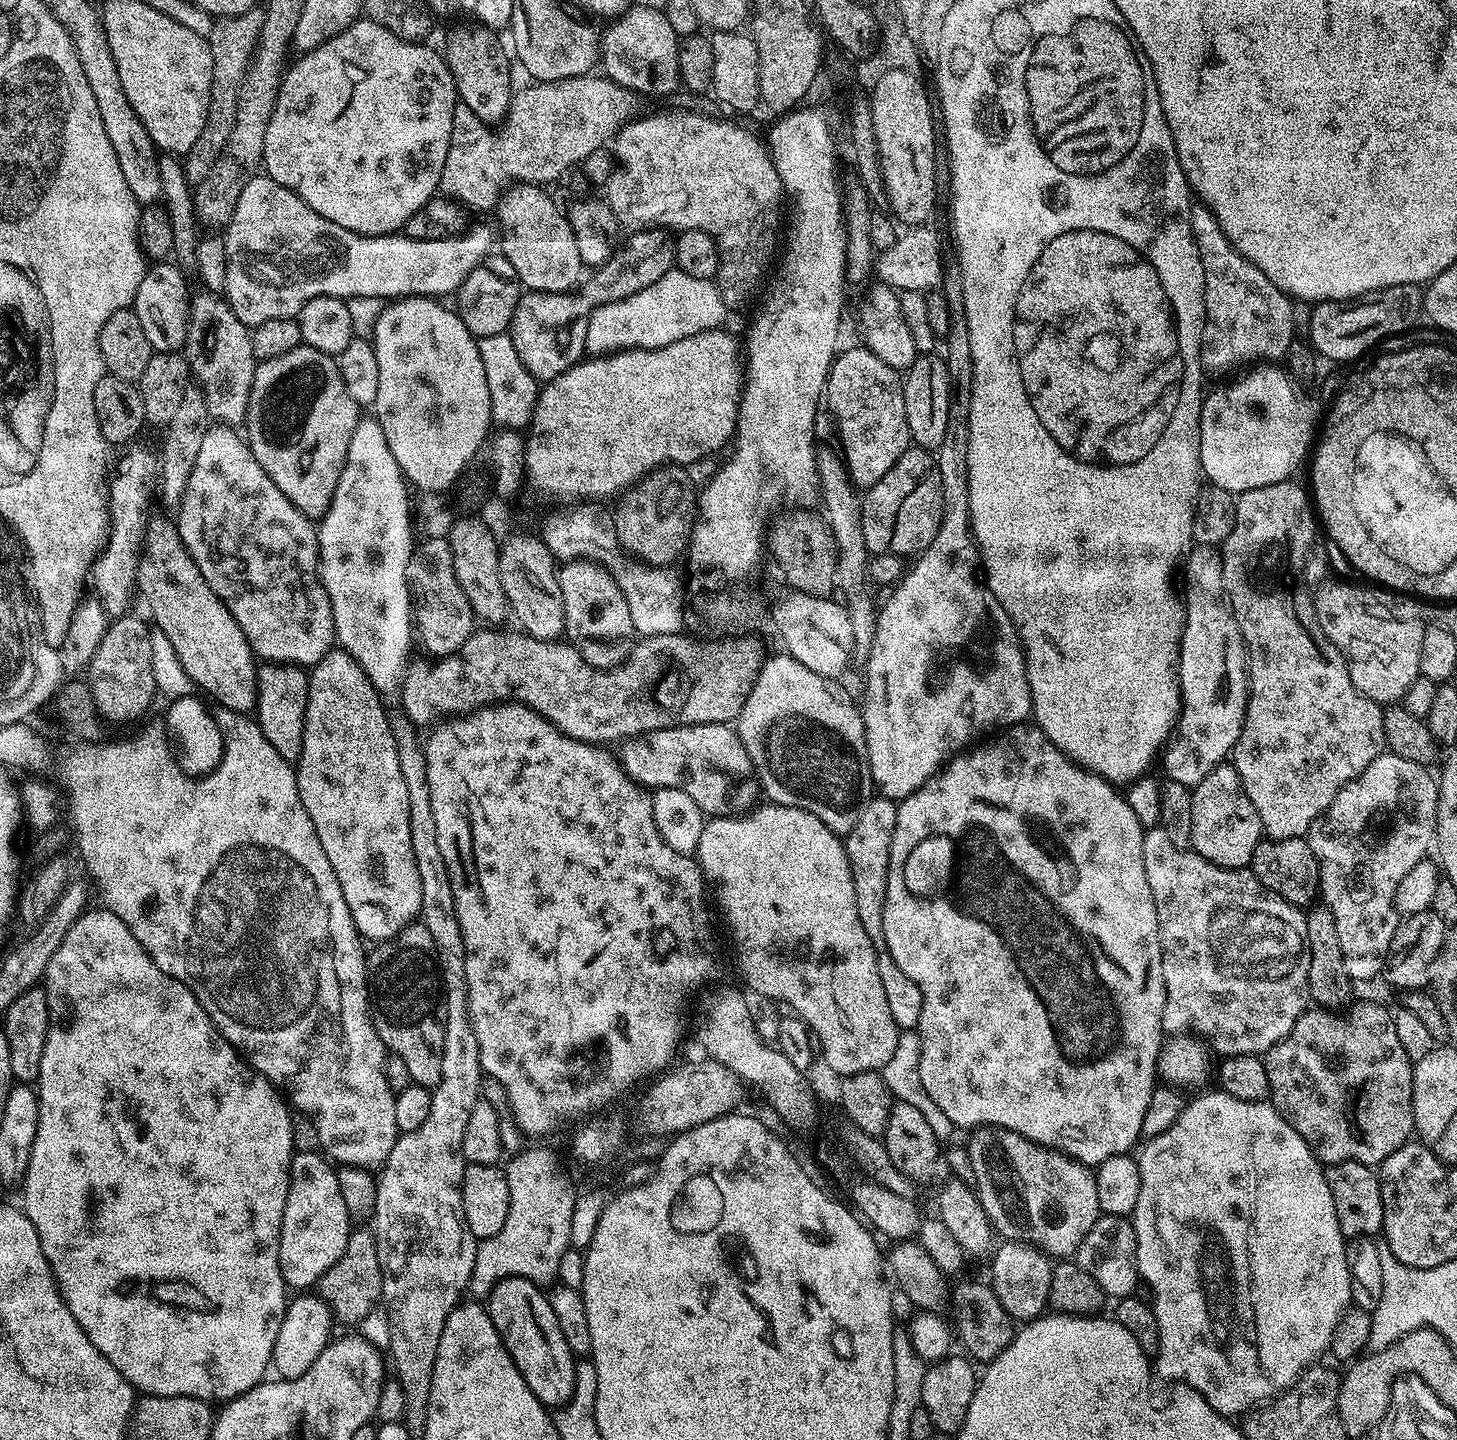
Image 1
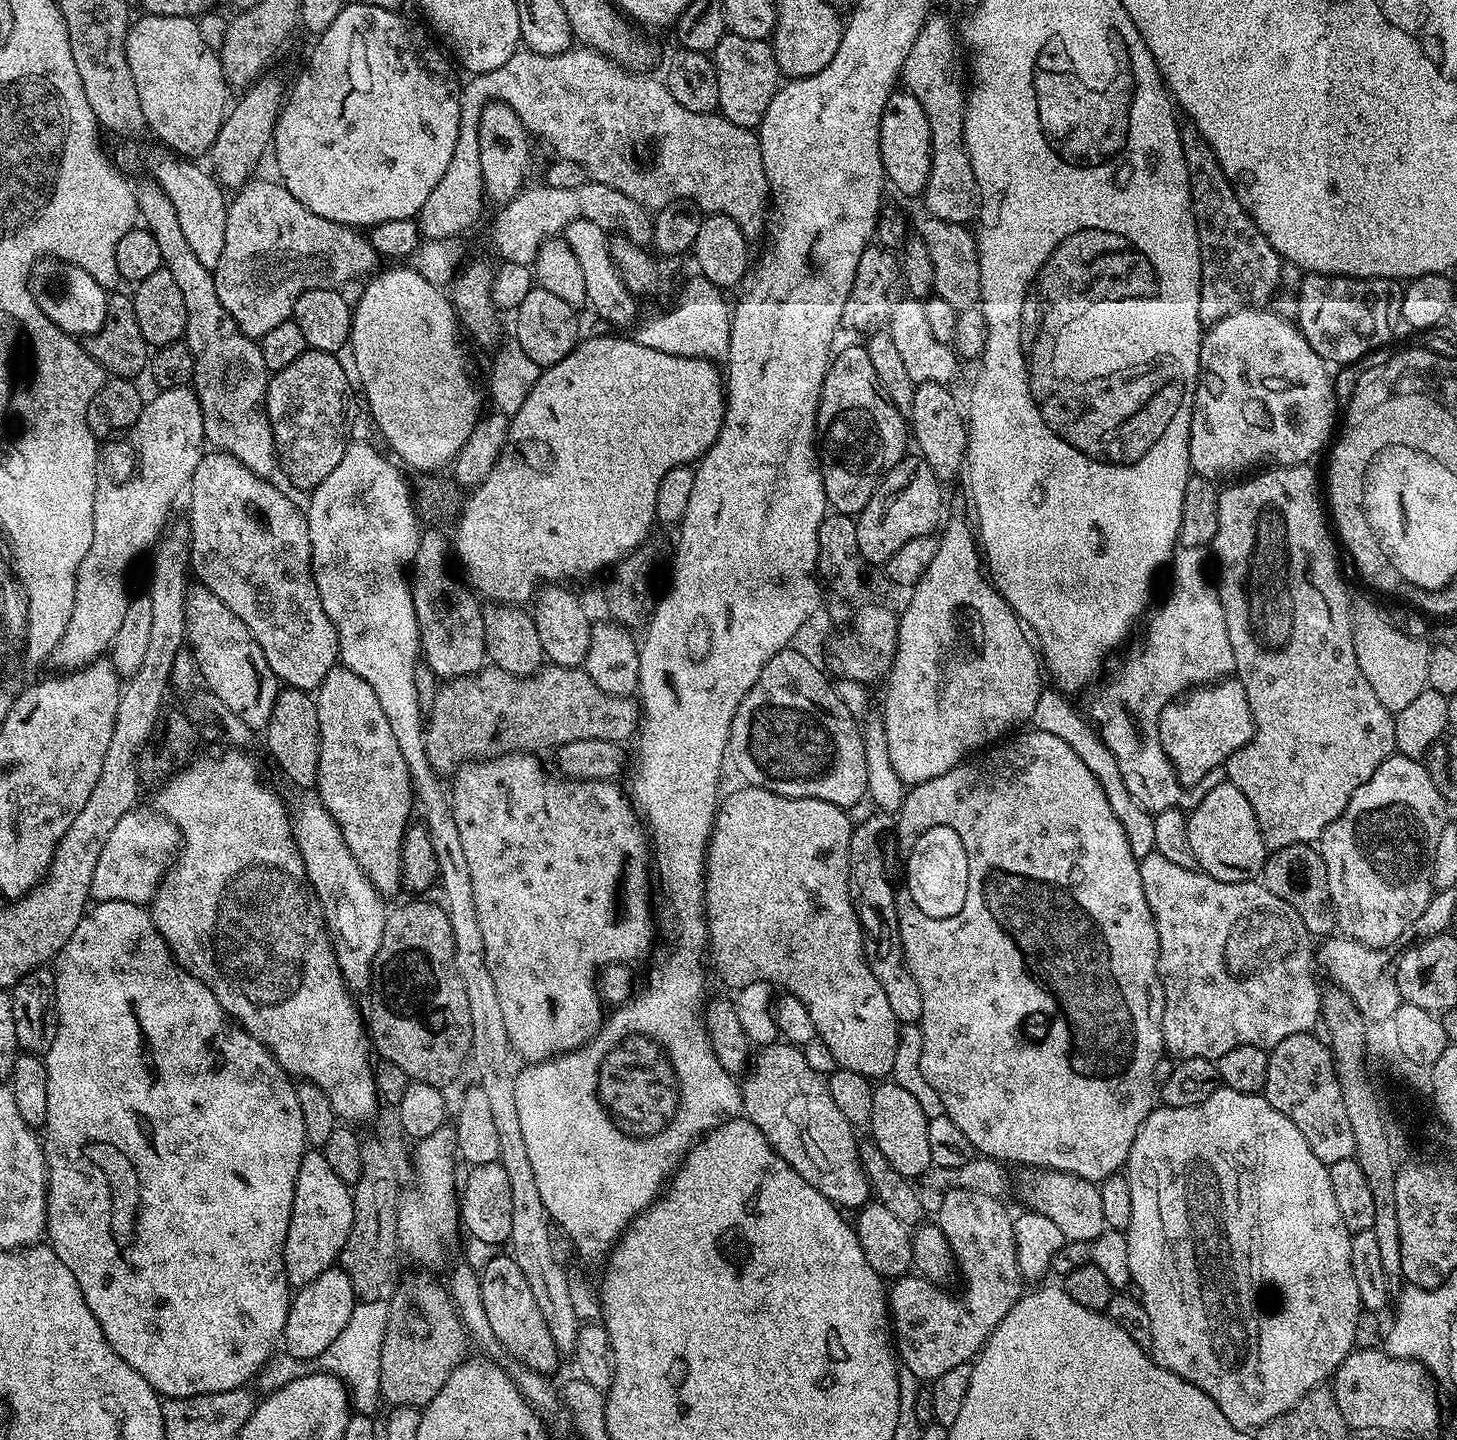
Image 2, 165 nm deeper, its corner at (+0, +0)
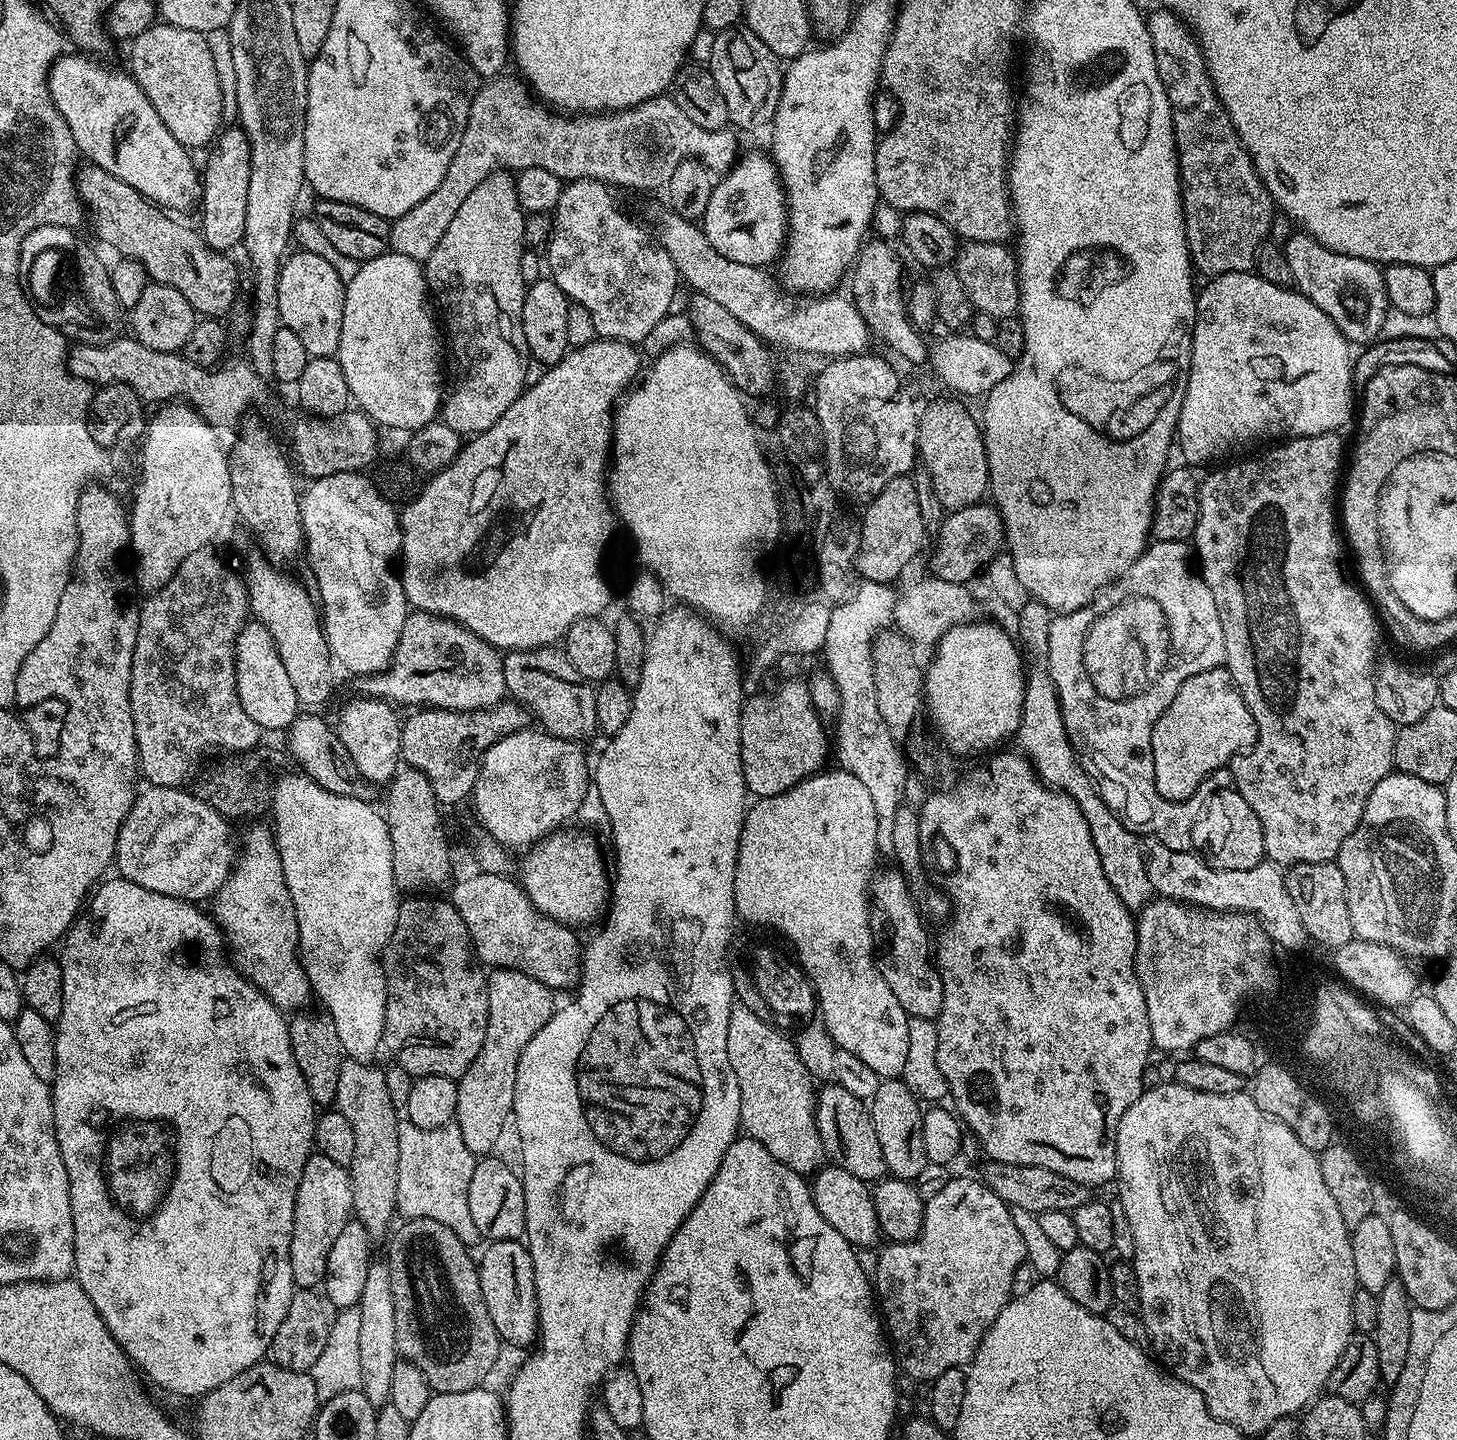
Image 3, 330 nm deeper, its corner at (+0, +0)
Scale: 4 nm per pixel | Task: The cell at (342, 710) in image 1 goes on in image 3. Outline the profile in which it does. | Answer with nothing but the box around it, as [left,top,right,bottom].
[335,696,402,785]

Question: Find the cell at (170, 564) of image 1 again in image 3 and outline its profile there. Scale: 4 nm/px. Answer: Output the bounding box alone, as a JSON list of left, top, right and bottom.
[236,618,302,733]

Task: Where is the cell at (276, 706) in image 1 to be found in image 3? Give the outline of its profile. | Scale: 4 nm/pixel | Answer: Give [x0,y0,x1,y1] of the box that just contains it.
[286,715,373,801]

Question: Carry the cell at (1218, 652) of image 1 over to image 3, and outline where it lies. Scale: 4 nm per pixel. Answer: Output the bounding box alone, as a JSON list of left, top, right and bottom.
[1050,540,1233,851]

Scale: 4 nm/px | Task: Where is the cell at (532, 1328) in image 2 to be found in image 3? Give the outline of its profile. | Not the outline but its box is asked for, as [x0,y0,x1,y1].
[478,1240,540,1349]

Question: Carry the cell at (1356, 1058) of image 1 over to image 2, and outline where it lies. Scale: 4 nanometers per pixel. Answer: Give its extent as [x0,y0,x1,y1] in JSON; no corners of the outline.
[1262,1032,1356,1165]

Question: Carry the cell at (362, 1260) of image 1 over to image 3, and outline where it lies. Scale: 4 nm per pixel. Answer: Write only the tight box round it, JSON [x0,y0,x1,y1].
[335,1058,398,1238]

